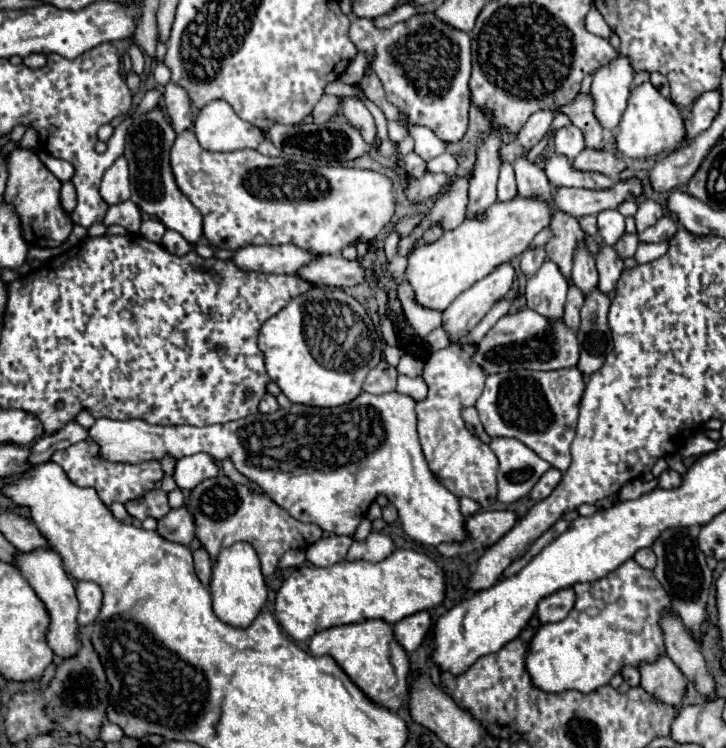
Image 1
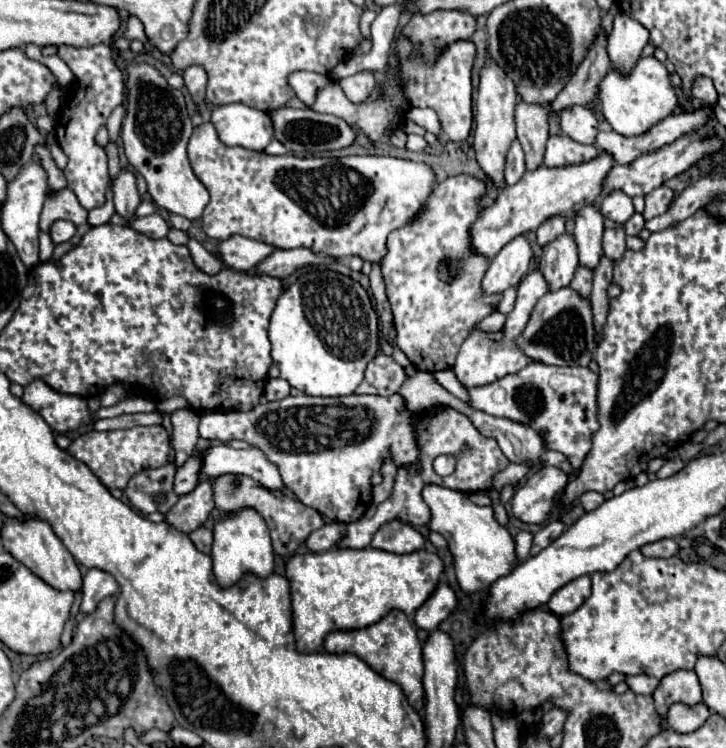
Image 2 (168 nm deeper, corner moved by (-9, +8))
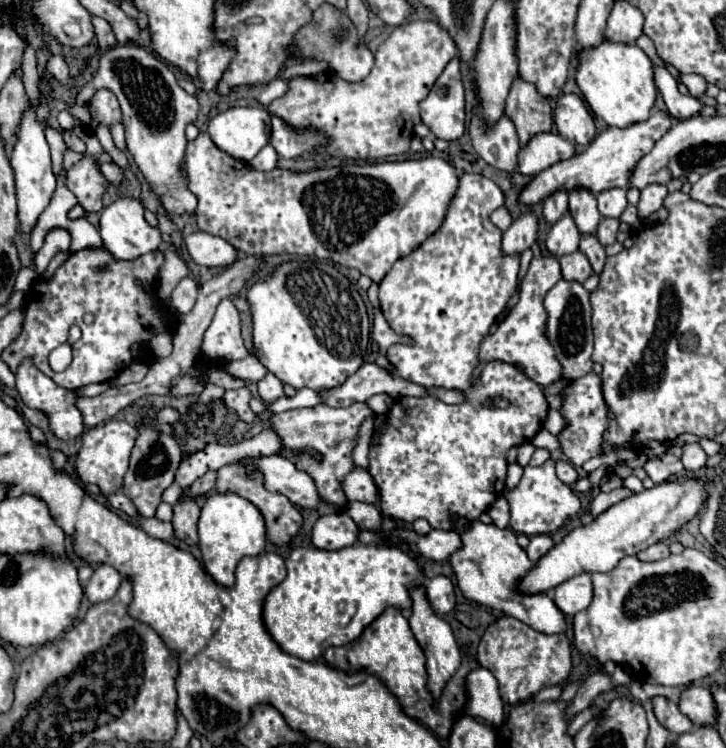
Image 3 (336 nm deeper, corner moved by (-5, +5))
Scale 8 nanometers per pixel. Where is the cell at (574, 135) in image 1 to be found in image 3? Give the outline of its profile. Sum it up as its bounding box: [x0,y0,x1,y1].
[553,93,595,145]

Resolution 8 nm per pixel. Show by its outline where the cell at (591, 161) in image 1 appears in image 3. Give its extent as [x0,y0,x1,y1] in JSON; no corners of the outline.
[681,75,707,97]

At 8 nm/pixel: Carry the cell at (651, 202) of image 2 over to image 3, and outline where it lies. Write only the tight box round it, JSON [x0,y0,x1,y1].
[637,185,667,219]

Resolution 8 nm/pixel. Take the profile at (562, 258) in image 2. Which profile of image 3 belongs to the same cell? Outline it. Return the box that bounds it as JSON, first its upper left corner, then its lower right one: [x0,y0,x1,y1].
[547,213,579,257]

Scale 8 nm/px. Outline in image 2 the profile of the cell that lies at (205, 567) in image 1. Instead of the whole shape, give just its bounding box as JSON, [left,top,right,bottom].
[187,526,211,554]

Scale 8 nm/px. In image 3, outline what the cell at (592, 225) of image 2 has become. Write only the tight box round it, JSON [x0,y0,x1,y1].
[569,189,601,235]

